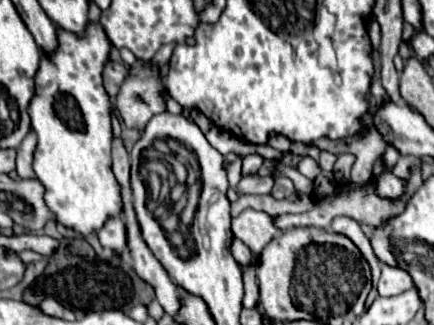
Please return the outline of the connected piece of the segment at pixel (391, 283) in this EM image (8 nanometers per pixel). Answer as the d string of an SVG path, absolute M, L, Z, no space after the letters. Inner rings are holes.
M392 266L382 268L382 276L378 280L378 294L380 296L396 296L396 294L410 290L412 286L413 281L410 274L404 272L402 268L392 268Z

